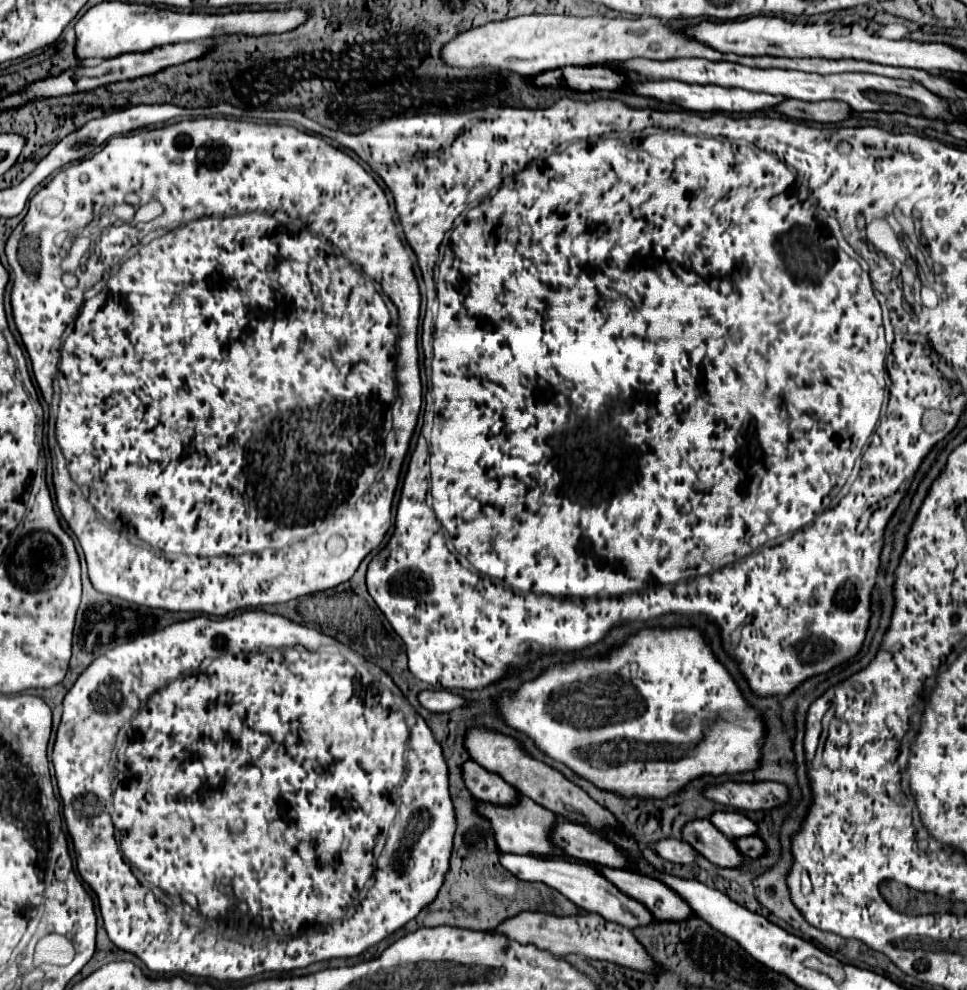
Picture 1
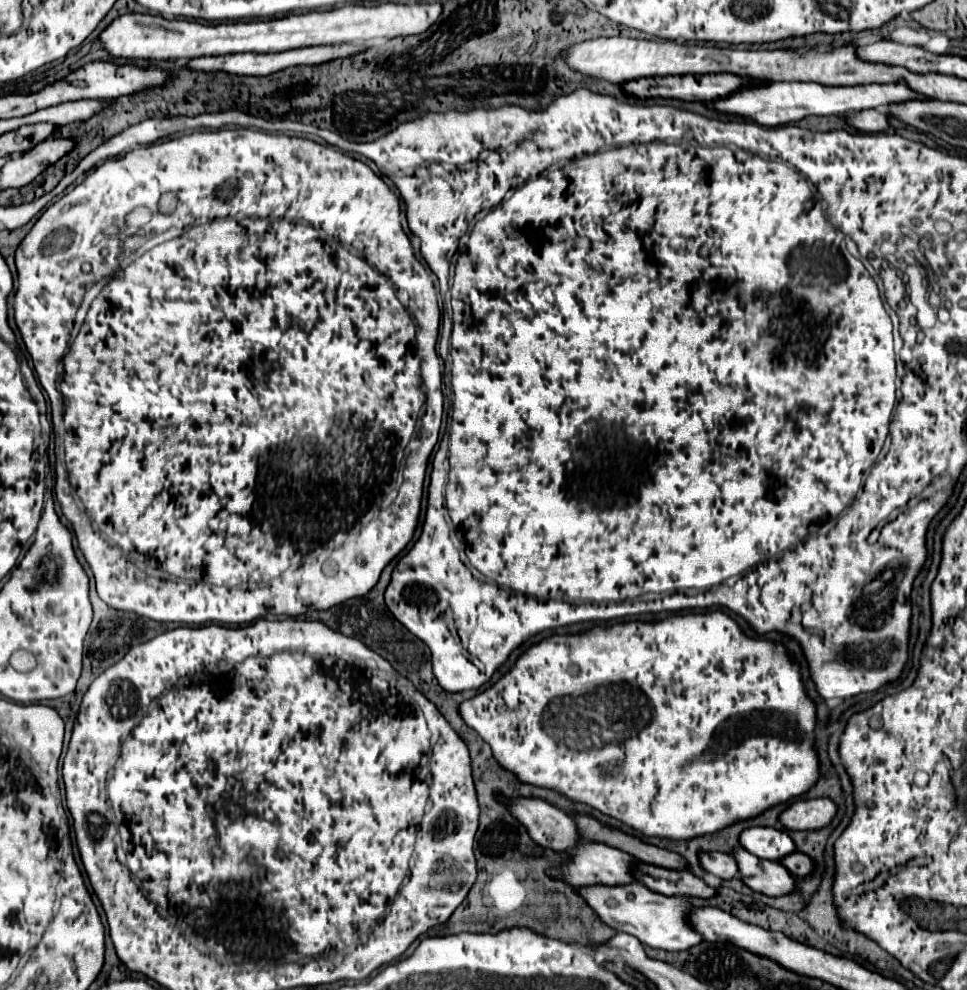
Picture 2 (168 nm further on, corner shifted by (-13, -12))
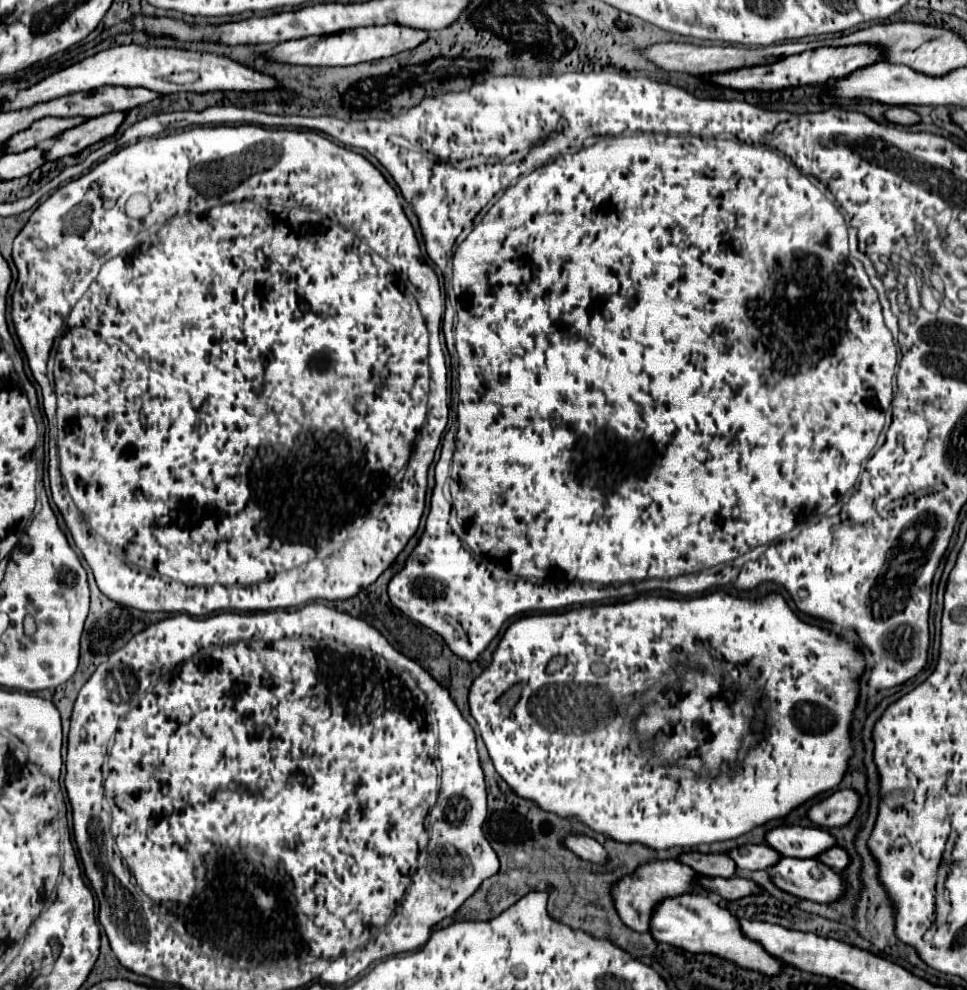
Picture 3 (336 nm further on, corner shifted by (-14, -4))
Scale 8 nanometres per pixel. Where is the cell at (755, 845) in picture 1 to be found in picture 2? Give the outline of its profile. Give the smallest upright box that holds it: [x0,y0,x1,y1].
[778,853,812,877]

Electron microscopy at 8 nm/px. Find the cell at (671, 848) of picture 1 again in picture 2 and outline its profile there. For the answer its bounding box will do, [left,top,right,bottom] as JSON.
[700,853,738,879]

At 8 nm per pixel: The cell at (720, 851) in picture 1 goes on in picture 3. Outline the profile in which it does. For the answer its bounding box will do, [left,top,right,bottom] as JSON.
[769,857,847,903]

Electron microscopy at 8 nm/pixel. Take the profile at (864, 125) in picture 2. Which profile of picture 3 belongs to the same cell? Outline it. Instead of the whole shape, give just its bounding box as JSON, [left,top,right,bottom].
[885,107,921,125]

